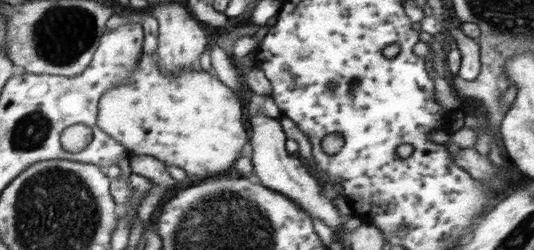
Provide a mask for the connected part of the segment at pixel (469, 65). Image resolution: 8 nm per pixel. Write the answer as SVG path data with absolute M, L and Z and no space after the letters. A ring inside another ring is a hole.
M449 26L447 32L455 39L461 52L461 65L456 74L468 81L478 79L482 69L480 41L468 37L455 26Z

